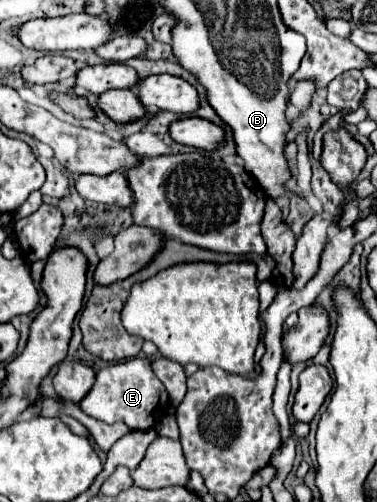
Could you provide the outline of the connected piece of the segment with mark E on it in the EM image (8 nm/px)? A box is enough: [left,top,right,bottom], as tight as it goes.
[79,357,169,431]

